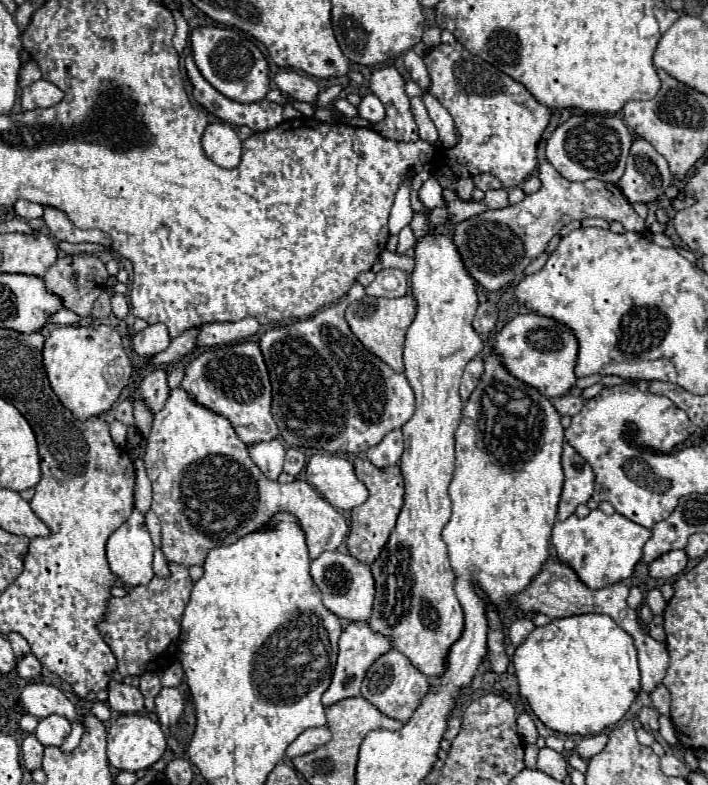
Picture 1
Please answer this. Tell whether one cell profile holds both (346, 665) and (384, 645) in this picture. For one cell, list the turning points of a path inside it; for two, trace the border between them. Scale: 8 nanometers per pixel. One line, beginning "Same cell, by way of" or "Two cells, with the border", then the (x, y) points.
Same cell, by way of (365, 661)

